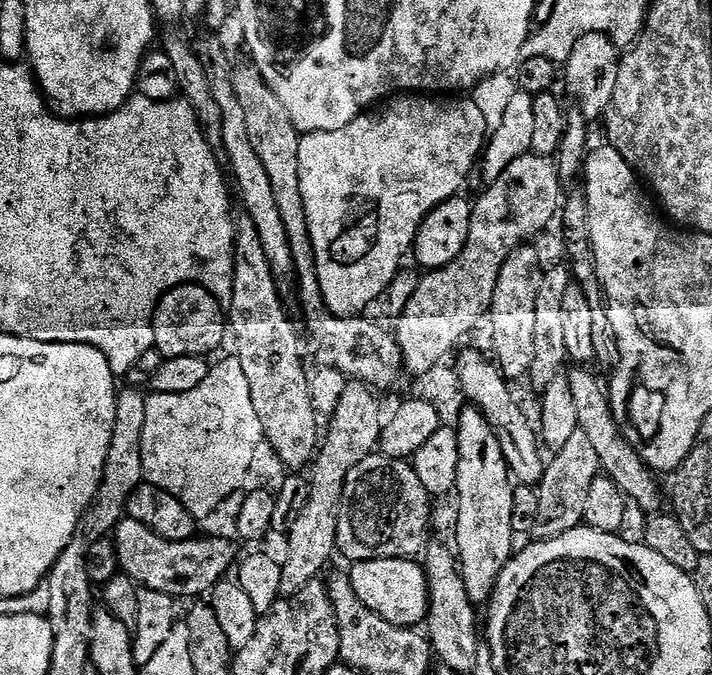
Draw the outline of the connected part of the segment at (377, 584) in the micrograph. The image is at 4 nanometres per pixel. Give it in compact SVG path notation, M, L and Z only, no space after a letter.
M362 560L351 565L350 579L354 594L386 622L399 628L416 628L425 623L430 609L430 591L427 571L410 560Z

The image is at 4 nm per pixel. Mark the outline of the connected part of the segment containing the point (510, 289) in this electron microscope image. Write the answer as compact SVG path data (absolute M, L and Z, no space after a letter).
M521 246L504 263L498 286L492 299L490 321L496 331L498 367L509 381L515 382L529 375L534 362L534 330L538 319L538 298L544 282L545 265L540 265L536 246Z

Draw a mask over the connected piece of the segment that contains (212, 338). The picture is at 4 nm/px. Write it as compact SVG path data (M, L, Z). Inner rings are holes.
M181 284L164 296L157 309L155 338L155 351L161 352L161 357L173 360L179 356L203 356L211 357L211 352L224 340L224 320L226 324L226 312L220 309L221 301L207 288L201 288L198 284Z

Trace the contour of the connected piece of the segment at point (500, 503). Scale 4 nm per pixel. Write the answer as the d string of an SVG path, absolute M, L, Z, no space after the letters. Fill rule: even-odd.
M468 406L460 416L458 431L460 462L455 495L460 496L460 521L456 524L455 547L468 597L473 605L484 606L496 591L497 581L514 555L512 543L518 539L516 528L512 525L514 480L510 475L505 441L481 409Z

